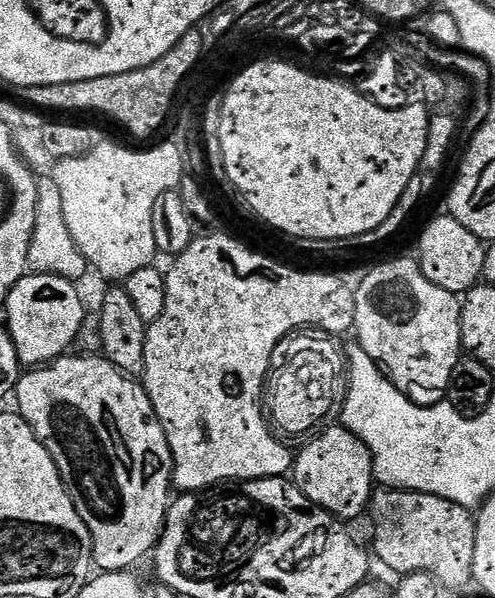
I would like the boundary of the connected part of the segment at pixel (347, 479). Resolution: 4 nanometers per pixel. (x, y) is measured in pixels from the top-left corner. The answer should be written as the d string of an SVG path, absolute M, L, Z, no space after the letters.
M341 424L330 426L319 438L314 438L302 451L297 451L292 467L294 485L308 496L319 510L326 510L346 524L367 513L370 497L376 489L374 457L355 434Z

